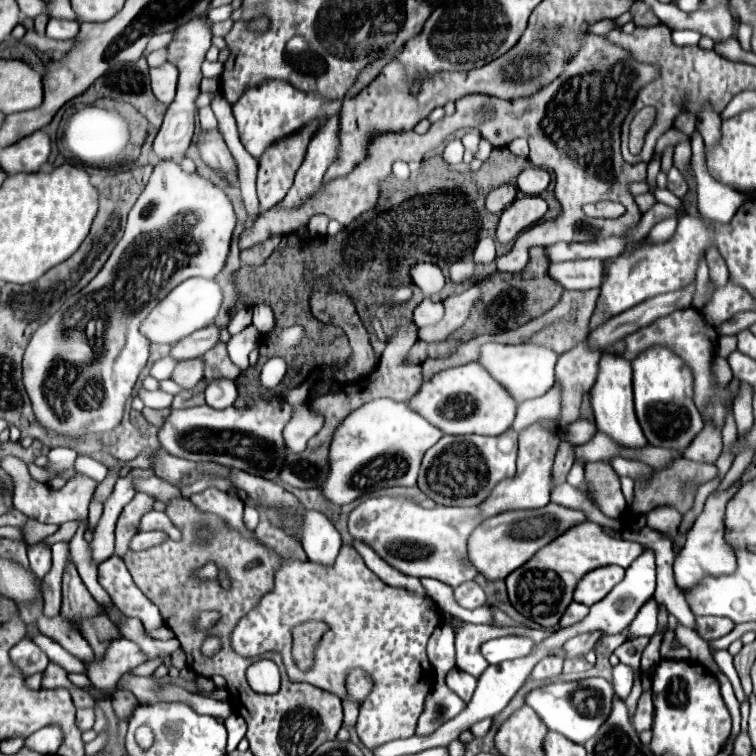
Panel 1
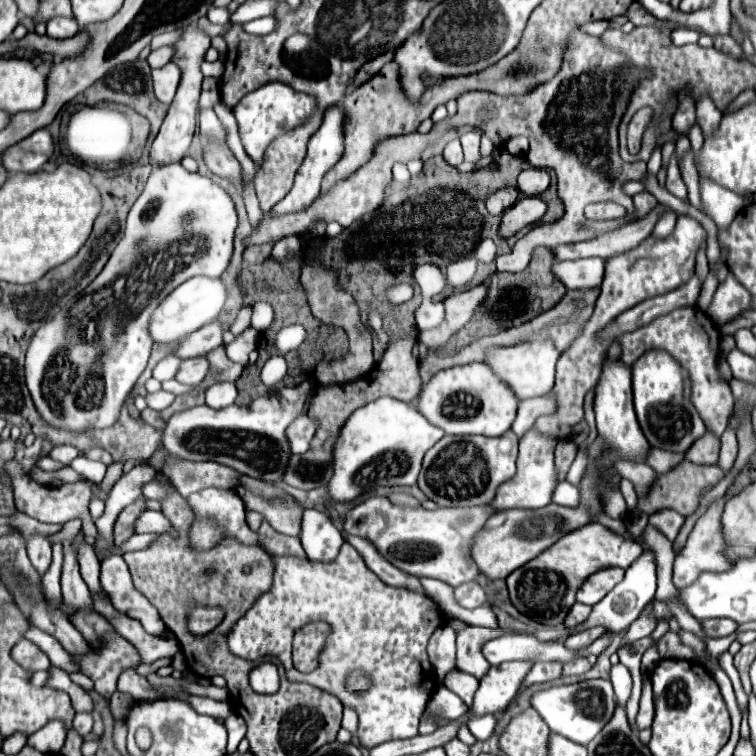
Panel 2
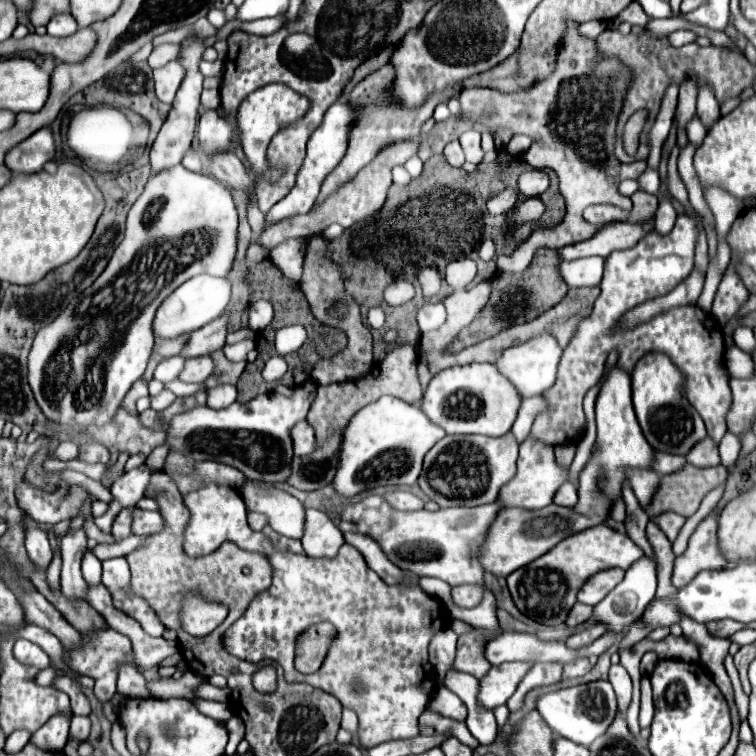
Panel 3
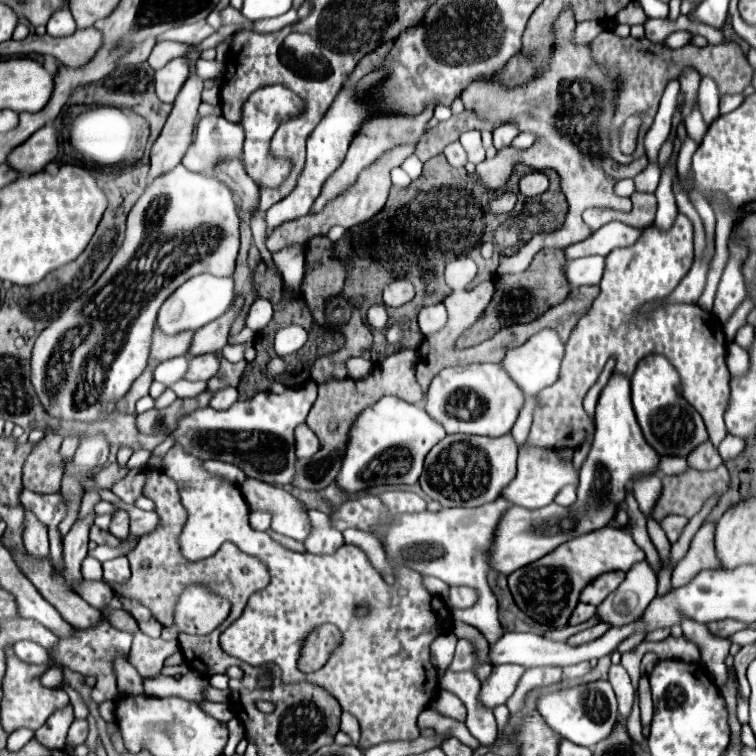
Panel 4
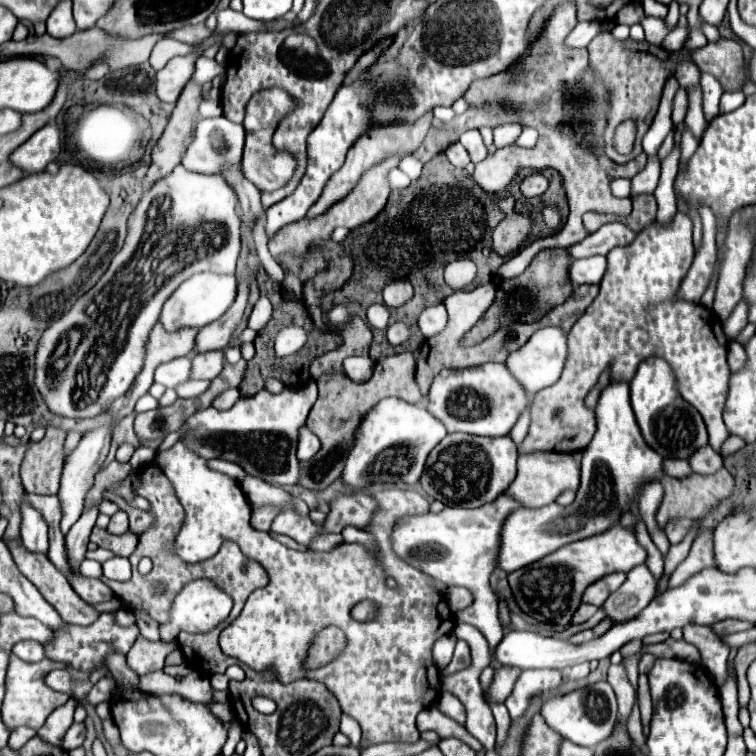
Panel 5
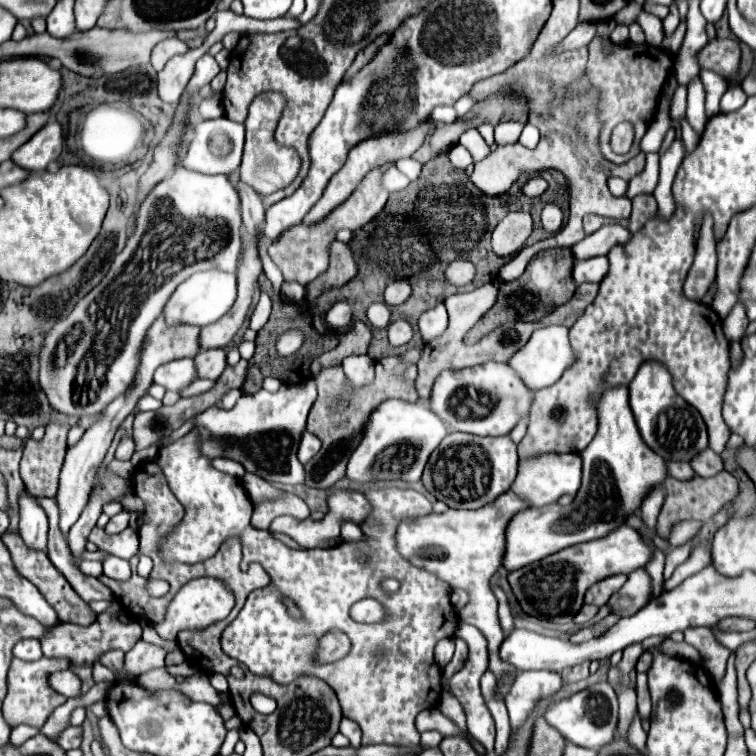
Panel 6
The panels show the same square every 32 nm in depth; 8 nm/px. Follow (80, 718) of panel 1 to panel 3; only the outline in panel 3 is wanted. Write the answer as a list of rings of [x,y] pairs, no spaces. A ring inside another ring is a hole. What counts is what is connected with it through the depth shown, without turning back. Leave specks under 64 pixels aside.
[[[74,716],[70,726],[70,738],[76,742],[84,742],[90,732],[90,718],[88,716]]]

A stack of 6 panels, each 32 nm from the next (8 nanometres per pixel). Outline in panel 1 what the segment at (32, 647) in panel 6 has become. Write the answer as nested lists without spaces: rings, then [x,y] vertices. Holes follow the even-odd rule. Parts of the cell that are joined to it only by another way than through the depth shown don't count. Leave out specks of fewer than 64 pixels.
[[[22,638],[22,640],[10,650],[10,658],[12,658],[12,662],[14,662],[26,676],[30,676],[30,674],[34,674],[34,672],[42,672],[42,670],[50,664],[48,656],[46,656],[32,640],[28,640],[28,638]]]

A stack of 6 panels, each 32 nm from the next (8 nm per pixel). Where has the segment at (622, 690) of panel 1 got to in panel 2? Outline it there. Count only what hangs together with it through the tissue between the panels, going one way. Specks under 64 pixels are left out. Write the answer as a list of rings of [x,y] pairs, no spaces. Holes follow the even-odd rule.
[[[622,664],[612,666],[612,670],[610,670],[610,682],[612,682],[614,692],[616,692],[616,702],[620,706],[626,706],[626,702],[630,698],[630,690],[632,690],[632,678],[630,678],[628,668],[622,666]]]

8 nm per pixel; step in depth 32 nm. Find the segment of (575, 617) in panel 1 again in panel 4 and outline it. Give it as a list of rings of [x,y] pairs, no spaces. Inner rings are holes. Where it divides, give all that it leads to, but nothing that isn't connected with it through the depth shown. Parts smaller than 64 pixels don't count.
[[[578,604],[572,618],[570,618],[570,624],[582,624],[586,622],[588,618],[592,618],[596,614],[596,606],[590,606],[590,604]]]

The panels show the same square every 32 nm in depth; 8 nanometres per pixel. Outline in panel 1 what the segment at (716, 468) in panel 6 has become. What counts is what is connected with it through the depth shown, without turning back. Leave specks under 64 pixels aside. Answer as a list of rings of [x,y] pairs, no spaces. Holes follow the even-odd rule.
[[[706,422],[700,436],[696,436],[696,440],[692,440],[692,444],[682,452],[682,456],[688,460],[694,460],[694,462],[714,464],[720,456],[720,450],[722,450],[720,432],[712,424]]]

